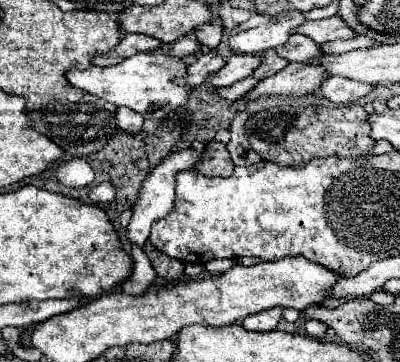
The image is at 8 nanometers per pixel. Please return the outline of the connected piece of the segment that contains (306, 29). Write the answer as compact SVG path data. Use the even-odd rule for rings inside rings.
M333 16L333 18L327 18L327 20L309 20L307 24L299 26L297 32L309 36L317 44L325 44L325 42L333 42L333 40L339 40L339 38L355 38L357 36L357 32L351 30L351 26L341 16Z

